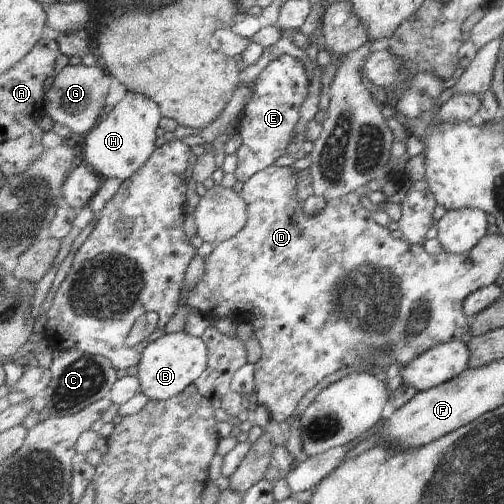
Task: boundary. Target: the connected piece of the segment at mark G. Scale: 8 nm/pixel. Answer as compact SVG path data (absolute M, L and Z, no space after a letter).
M68 64L54 77L44 98L43 113L53 122L61 123L70 130L71 137L82 139L99 124L105 108L105 100L111 88L110 75L103 74L99 68Z

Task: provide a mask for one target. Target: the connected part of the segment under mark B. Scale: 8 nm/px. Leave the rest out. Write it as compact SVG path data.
M183 331L166 333L145 348L138 364L137 377L143 392L150 398L166 401L181 394L208 369L209 352L200 337Z

